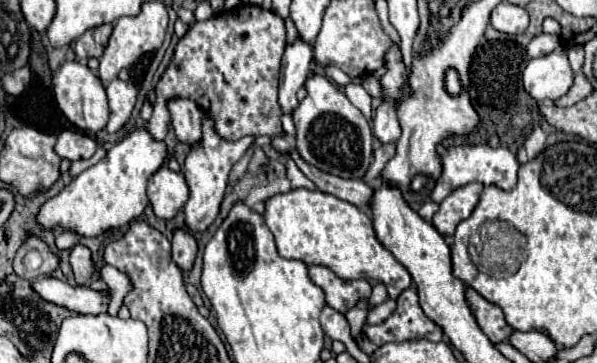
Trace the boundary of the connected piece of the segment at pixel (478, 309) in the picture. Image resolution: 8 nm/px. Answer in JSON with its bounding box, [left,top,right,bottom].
[466,285,512,343]

